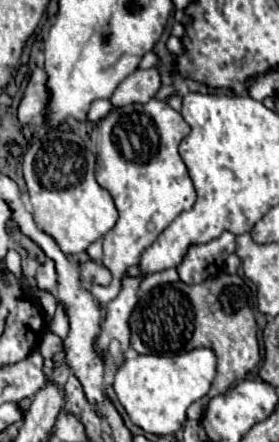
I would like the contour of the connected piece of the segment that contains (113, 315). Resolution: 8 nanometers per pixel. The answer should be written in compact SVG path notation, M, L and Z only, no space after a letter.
M125 275L121 293L117 295L115 301L107 303L107 317L105 317L105 321L101 321L101 335L99 335L97 345L95 345L103 355L107 353L111 339L119 339L123 349L129 347L127 319L137 303L137 287L139 287L139 283L135 283L135 279Z

